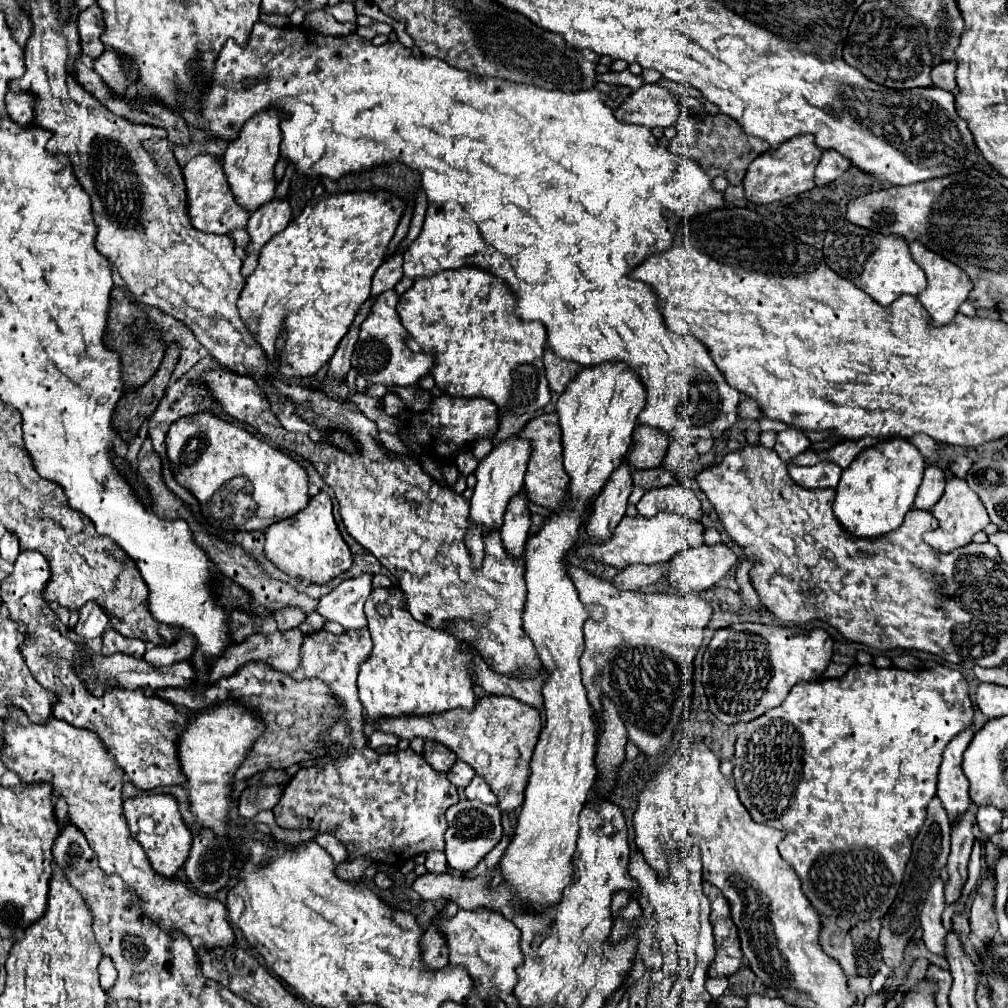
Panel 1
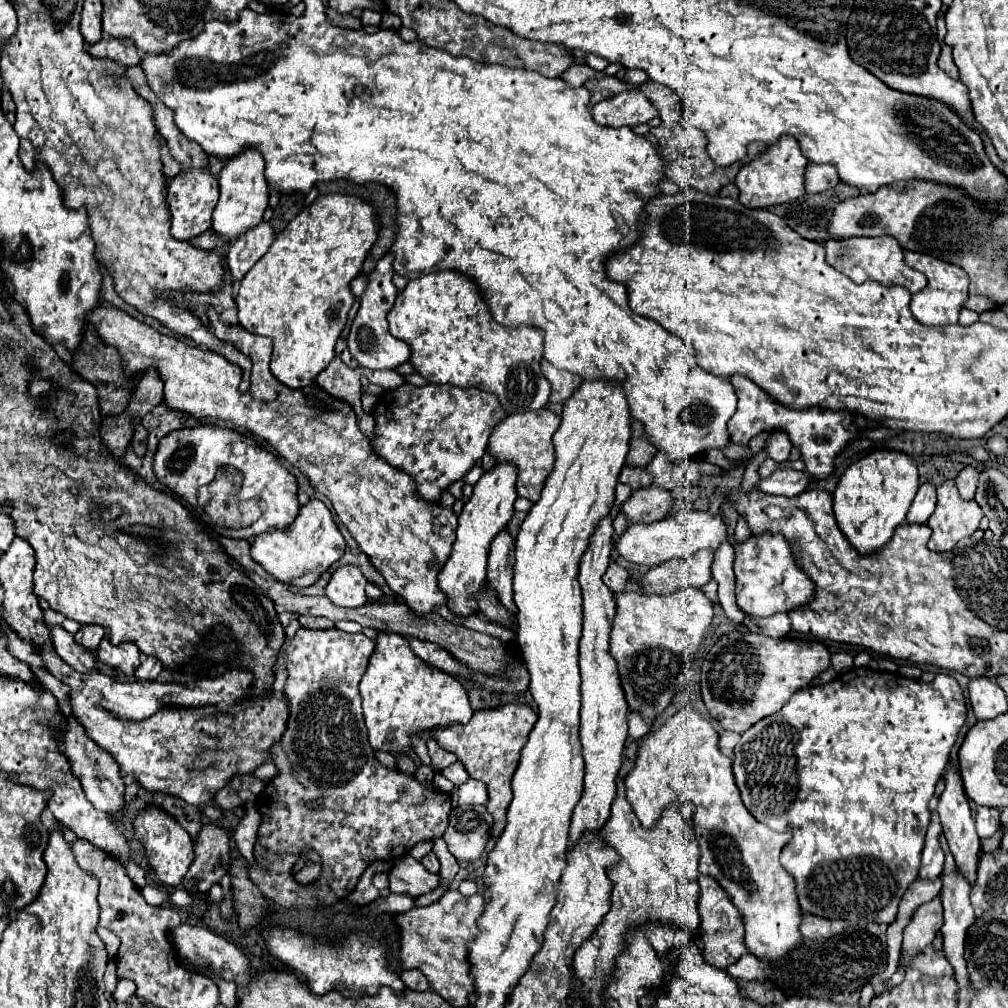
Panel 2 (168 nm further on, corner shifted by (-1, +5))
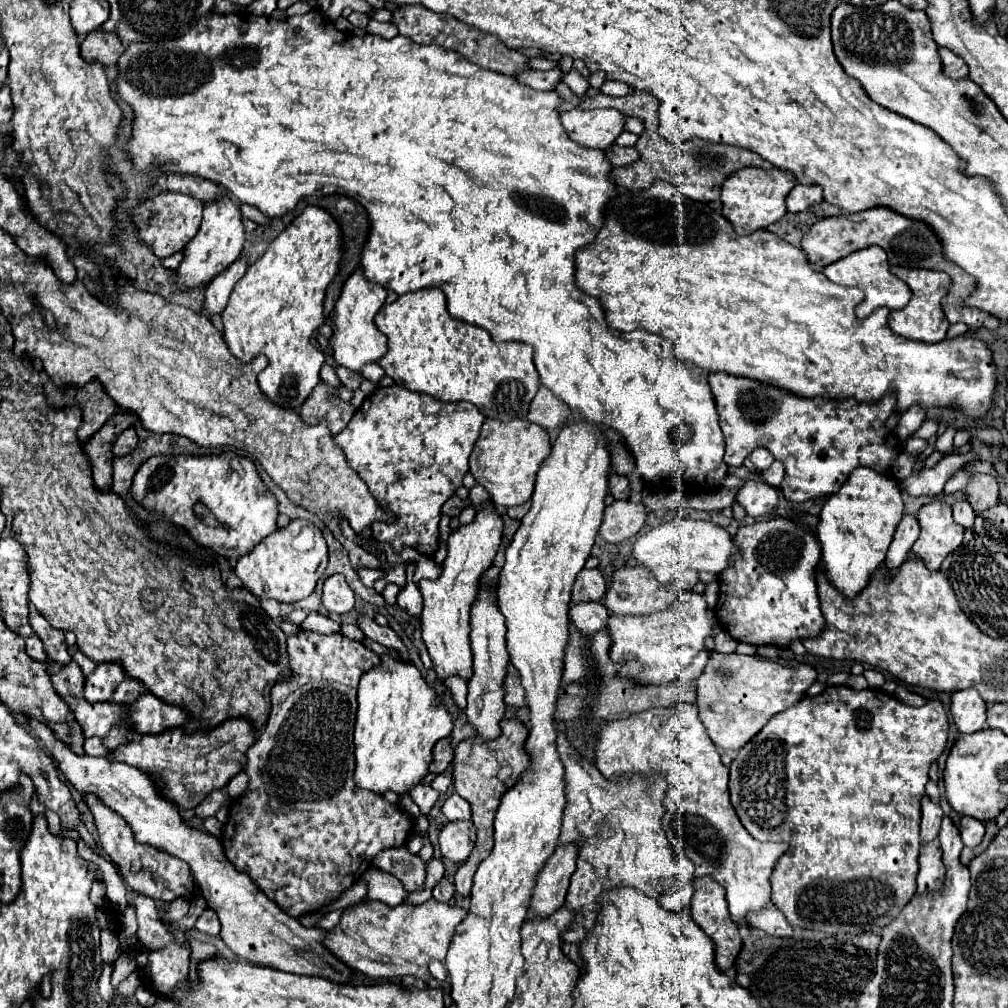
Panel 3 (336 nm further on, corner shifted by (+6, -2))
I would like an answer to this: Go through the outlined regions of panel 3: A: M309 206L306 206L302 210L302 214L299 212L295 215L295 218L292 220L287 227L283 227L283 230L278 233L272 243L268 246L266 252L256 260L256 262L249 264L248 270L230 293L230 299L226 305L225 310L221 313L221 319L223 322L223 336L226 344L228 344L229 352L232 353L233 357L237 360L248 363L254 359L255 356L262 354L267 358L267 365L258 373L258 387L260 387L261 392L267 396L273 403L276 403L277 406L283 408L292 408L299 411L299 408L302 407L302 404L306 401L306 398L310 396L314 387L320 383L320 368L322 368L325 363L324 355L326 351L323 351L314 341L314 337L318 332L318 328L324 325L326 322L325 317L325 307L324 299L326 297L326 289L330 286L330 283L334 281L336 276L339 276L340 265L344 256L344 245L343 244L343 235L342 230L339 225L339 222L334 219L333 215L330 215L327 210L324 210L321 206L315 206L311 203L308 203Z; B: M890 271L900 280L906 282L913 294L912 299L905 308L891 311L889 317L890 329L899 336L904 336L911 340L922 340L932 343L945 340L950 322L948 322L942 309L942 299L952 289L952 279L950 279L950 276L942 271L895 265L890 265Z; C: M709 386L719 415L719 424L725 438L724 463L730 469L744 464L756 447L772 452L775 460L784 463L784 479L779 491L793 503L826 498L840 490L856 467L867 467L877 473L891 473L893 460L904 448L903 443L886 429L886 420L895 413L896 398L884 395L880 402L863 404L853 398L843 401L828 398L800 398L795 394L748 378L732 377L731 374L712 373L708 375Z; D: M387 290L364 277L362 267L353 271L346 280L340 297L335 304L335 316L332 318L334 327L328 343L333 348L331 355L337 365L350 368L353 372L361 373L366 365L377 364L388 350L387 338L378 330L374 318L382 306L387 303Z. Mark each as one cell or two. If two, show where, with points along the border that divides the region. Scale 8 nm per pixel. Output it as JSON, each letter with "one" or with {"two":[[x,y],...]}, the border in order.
{"A":"one","B":"one","C":"one","D":"one"}

